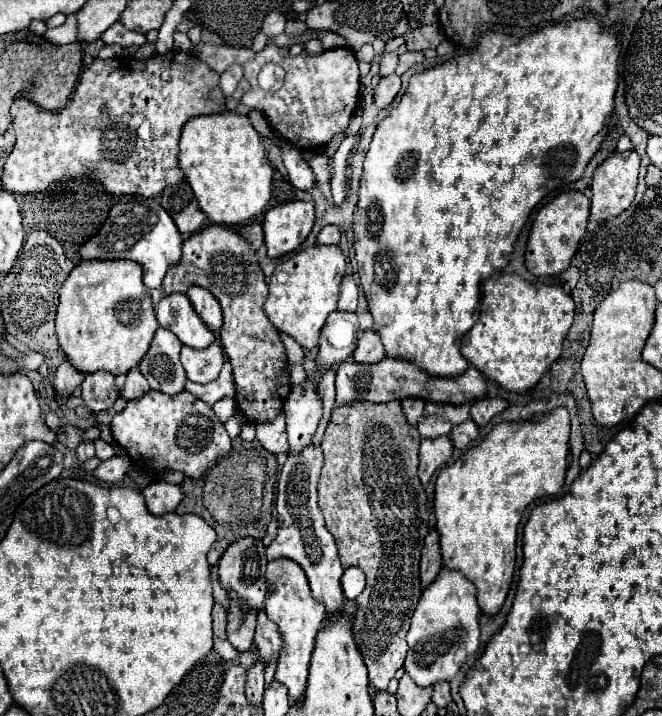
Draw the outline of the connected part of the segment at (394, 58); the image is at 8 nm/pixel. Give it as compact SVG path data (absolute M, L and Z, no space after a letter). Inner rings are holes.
M384 53L382 55L382 61L380 61L380 75L382 77L388 77L394 73L398 65L398 53Z

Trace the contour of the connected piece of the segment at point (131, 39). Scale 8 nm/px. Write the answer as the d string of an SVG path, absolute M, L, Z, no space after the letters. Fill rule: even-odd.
M114 23L110 25L104 33L102 33L102 41L106 45L122 45L122 47L130 47L130 45L144 45L144 35L142 33L132 33L128 29L124 29L122 23Z

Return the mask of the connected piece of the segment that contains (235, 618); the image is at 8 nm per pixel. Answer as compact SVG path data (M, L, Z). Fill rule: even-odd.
M242 537L238 541L234 541L232 545L228 545L228 549L222 553L220 561L218 561L218 573L220 573L220 581L222 587L230 593L232 599L232 607L230 607L230 621L228 621L228 641L240 651L248 651L252 645L252 637L254 637L254 611L264 607L264 595L266 595L266 545L260 539L254 537Z

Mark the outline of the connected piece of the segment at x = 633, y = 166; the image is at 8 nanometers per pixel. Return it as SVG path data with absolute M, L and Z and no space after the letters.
M634 149L626 153L612 153L596 167L590 185L590 219L606 221L630 207L636 193L638 167L640 157Z

